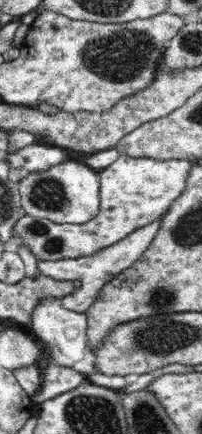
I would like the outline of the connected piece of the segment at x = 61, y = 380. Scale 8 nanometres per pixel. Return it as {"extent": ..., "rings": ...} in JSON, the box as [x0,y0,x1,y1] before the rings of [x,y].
{"extent":[30,361,87,408],"rings":[[[51,361],[42,370],[42,385],[40,385],[40,389],[34,395],[30,395],[30,399],[37,408],[43,401],[78,387],[86,379],[87,376],[75,367],[66,367]]]}

